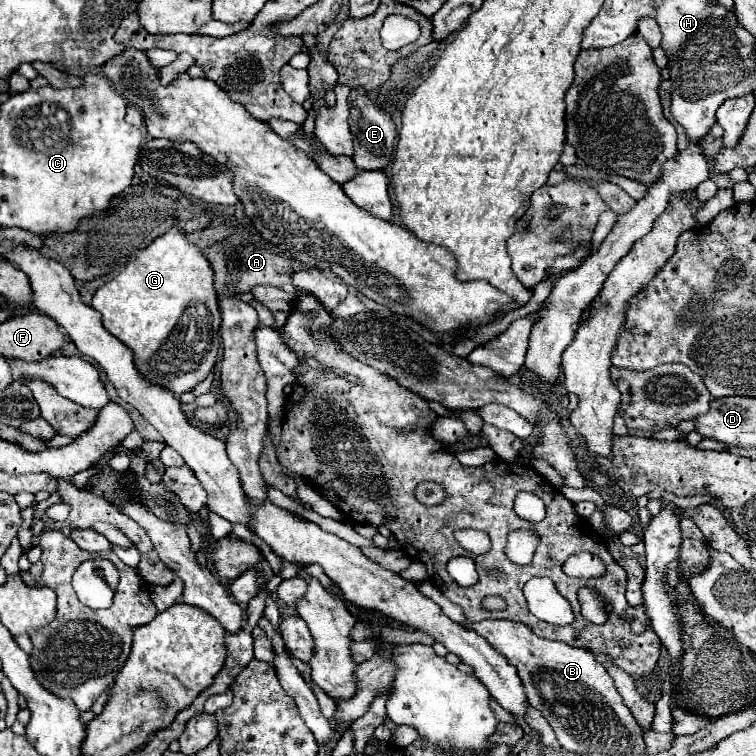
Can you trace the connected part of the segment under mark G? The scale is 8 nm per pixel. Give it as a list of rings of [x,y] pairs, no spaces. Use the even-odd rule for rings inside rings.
[[[170,228],[166,234],[158,236],[148,248],[144,248],[136,260],[132,260],[118,276],[102,284],[92,298],[92,308],[102,314],[102,324],[120,342],[124,342],[134,352],[136,368],[156,384],[170,388],[174,394],[184,394],[192,390],[200,380],[208,376],[216,364],[218,350],[222,346],[220,338],[220,310],[216,304],[216,290],[212,280],[212,266],[204,258],[202,250],[192,244],[182,228]]]

